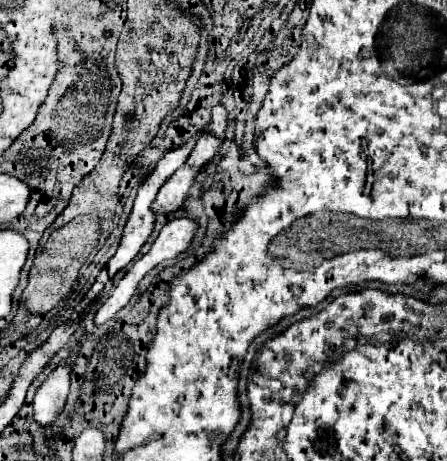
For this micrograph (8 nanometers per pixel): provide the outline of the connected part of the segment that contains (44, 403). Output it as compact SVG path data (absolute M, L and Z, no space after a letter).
M78 346L72 350L70 358L66 362L62 362L46 378L46 382L36 390L36 396L34 396L34 420L42 428L48 428L66 406L68 388L70 388L70 368L72 368L72 362L76 358L76 350L78 350Z

